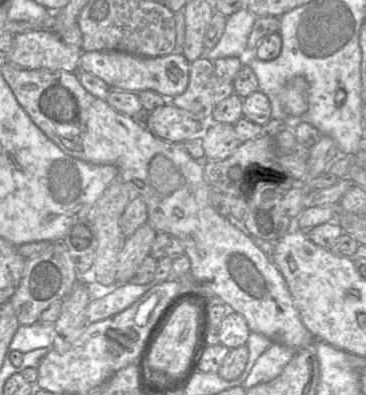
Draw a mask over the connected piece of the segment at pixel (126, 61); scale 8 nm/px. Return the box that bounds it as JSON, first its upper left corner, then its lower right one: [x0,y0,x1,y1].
[79,51,190,98]

